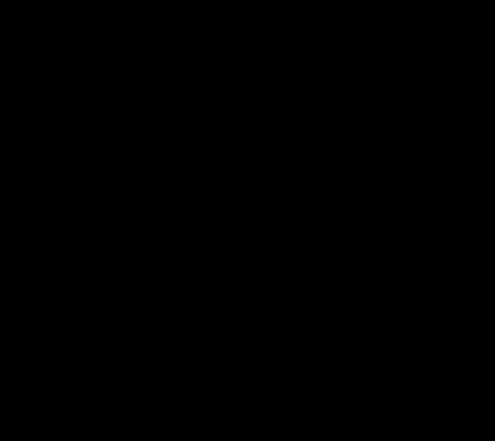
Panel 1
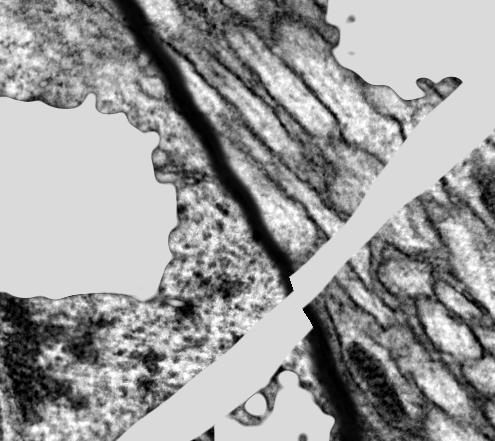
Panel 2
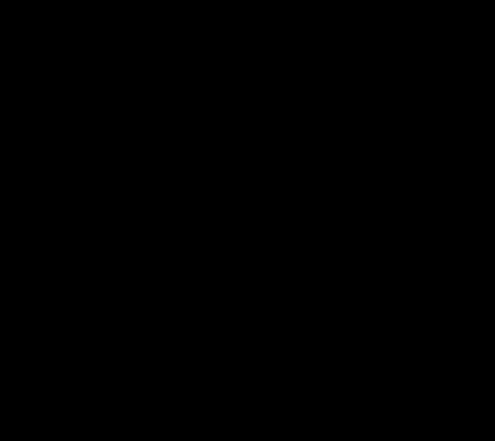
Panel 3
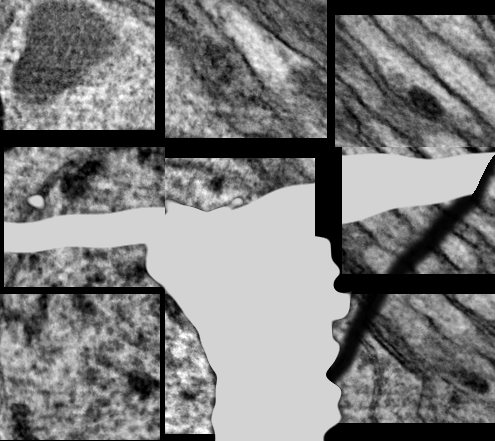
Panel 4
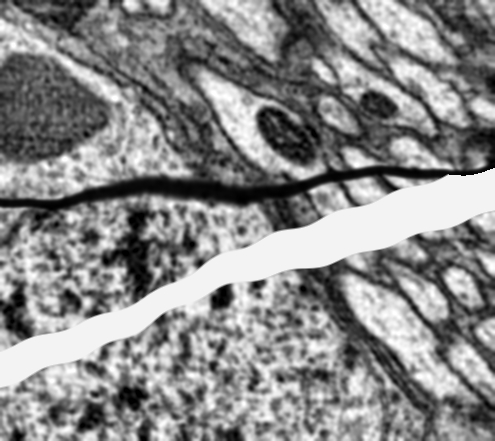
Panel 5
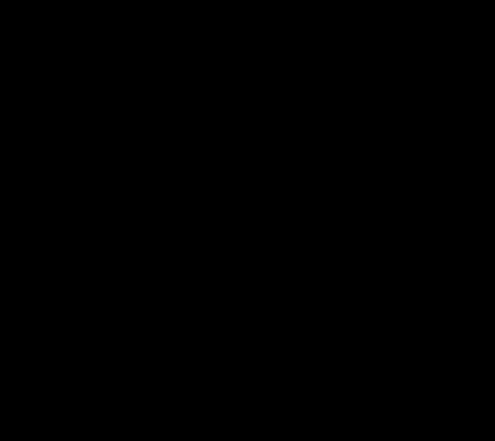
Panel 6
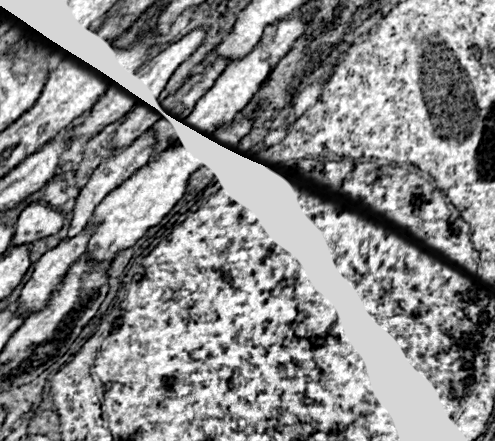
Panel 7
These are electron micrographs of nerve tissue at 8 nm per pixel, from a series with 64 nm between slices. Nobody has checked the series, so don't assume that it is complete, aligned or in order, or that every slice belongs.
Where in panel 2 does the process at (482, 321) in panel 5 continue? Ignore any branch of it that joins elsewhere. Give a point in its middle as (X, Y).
(452, 333)

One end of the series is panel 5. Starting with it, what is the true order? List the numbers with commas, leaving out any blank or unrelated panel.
5, 4, 7, 2

